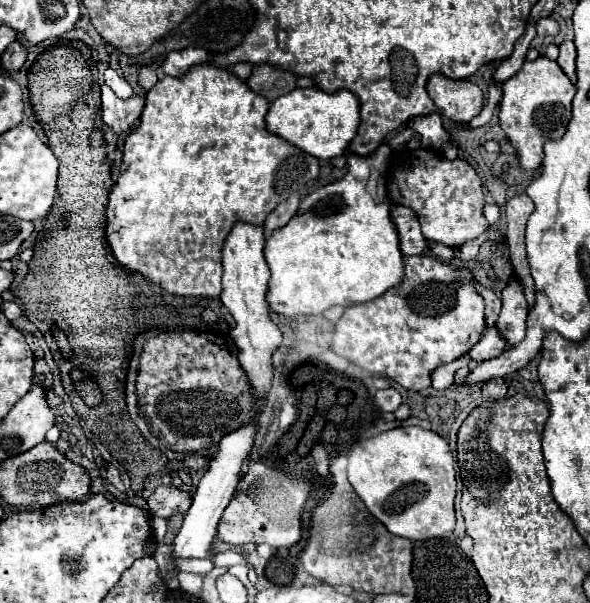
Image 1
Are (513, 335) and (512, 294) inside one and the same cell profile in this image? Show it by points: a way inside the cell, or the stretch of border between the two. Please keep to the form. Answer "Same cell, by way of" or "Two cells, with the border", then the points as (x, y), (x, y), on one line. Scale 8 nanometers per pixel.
Same cell, by way of (514, 335), (512, 316)

